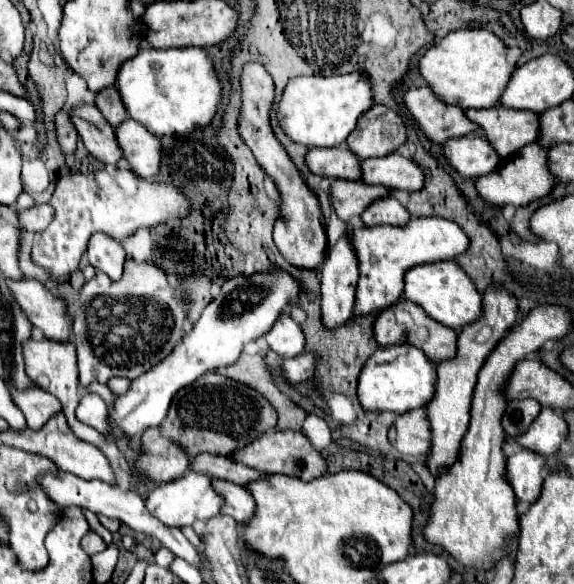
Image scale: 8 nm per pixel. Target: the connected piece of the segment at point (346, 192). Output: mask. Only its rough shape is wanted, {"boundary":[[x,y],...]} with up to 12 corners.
{"boundary":[[336,179],[330,205],[342,221],[360,217],[388,193],[360,181]]}

